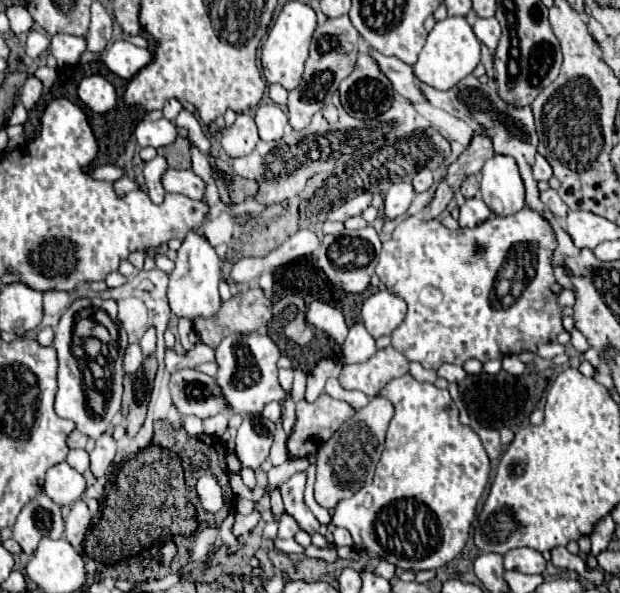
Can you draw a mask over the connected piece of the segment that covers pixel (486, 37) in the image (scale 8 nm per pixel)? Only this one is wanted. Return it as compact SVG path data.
M477 16L475 24L473 24L473 32L491 52L495 52L499 36L501 36L501 26L495 18L479 18Z

